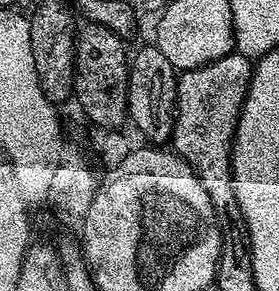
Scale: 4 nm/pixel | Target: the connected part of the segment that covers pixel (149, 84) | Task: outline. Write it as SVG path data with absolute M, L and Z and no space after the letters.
M157 46L141 47L132 52L128 60L129 92L127 93L127 115L137 126L142 140L153 145L165 145L173 138L173 121L177 114L177 81L179 71L163 57Z

